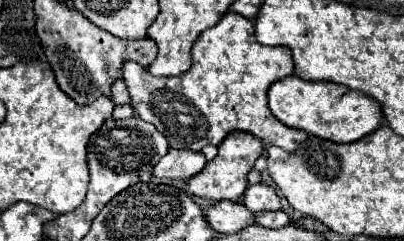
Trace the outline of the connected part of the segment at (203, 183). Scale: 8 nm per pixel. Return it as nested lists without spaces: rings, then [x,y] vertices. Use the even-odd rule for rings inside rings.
[[[234,130],[230,132],[222,144],[218,146],[218,156],[206,164],[206,168],[198,174],[194,174],[190,180],[188,180],[188,190],[194,194],[194,196],[202,196],[202,198],[208,198],[208,200],[234,200],[238,202],[240,196],[244,194],[246,190],[246,176],[248,172],[252,170],[256,158],[262,154],[262,140],[256,138],[254,134],[248,134],[248,132],[242,132],[242,130]]]

